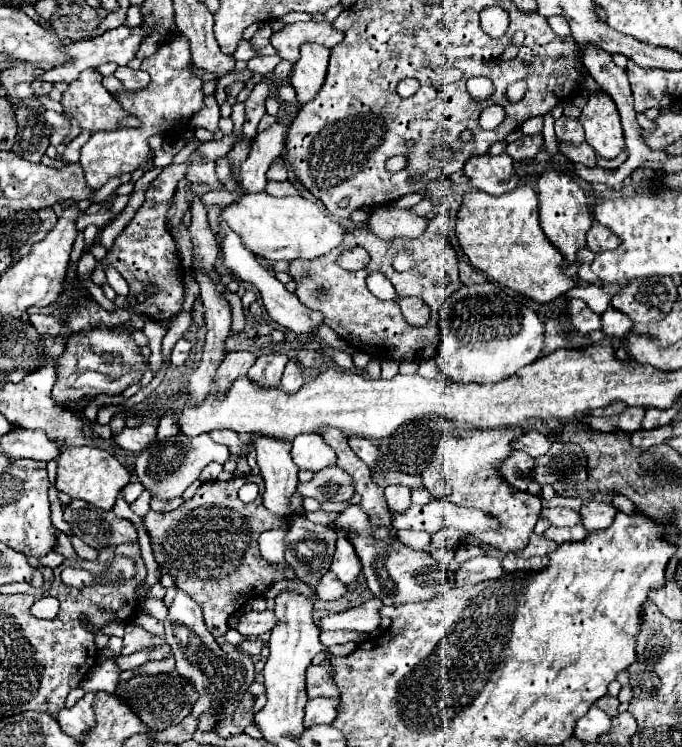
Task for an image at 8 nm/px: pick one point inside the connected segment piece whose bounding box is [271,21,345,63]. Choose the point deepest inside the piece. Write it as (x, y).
(287, 41)

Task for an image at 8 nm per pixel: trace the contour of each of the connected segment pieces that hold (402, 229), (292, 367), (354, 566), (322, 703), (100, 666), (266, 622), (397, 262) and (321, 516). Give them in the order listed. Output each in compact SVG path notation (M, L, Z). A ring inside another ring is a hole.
M379 207L371 213L367 227L381 239L419 237L427 227L427 219L413 213L411 209Z
M289 361L289 363L285 365L285 373L283 373L283 377L281 377L281 389L293 393L293 391L297 391L297 389L301 387L301 383L303 383L301 365L299 365L297 361Z
M337 531L339 539L337 539L337 551L331 563L331 571L339 577L339 581L343 585L351 585L355 581L355 577L361 571L361 563L349 543L349 539L345 539L345 531Z
M309 699L305 705L305 727L317 723L333 723L337 717L339 699Z
M115 659L99 661L99 663L89 671L89 675L85 677L85 681L81 681L81 687L83 687L85 691L93 691L93 693L97 693L97 691L109 691L109 693L113 693L121 673L123 673L123 671L119 669L119 665L117 665Z
M249 611L245 613L239 623L237 623L237 631L243 635L243 637L259 637L267 631L273 629L273 623L277 623L277 619L273 619L273 611L263 611L263 613L255 613L255 611Z
M403 249L403 251L399 251L399 253L393 257L393 269L395 269L395 271L409 271L409 269L415 267L413 263L415 263L415 259L413 259L413 255L411 255L409 249Z
M318 510L315 512L308 512L306 511L304 516L311 522L322 524L322 525L329 525L331 524L339 515L337 512L325 512L323 510Z

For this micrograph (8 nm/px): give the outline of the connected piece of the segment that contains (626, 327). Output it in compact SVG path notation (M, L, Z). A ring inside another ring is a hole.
M609 307L605 311L605 315L601 315L601 331L607 335L607 337L617 337L621 339L621 335L625 335L625 331L631 331L633 325L629 323L629 317L627 315L621 315L619 311L613 311L613 307Z

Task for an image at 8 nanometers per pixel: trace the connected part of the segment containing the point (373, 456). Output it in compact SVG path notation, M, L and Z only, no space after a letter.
M349 439L349 447L367 467L373 467L381 457L381 451L369 439Z

